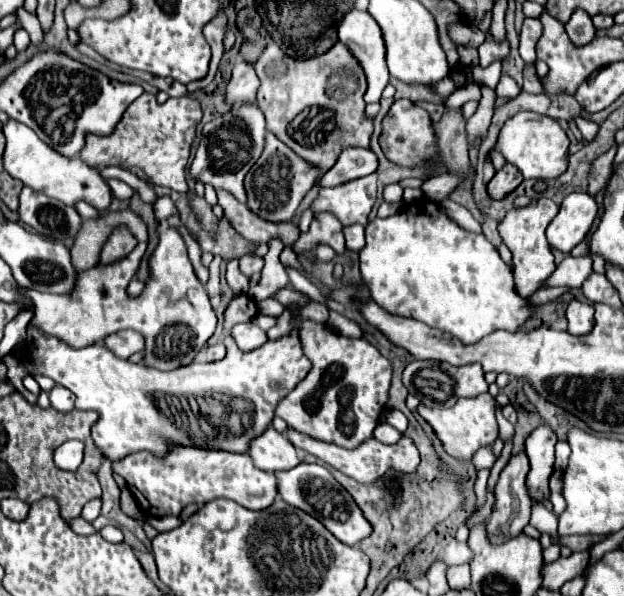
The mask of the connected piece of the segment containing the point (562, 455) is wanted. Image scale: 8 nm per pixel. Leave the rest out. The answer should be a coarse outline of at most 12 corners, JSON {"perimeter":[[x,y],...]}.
{"perimeter":[[556,444],[556,470],[568,466],[570,446]]}

